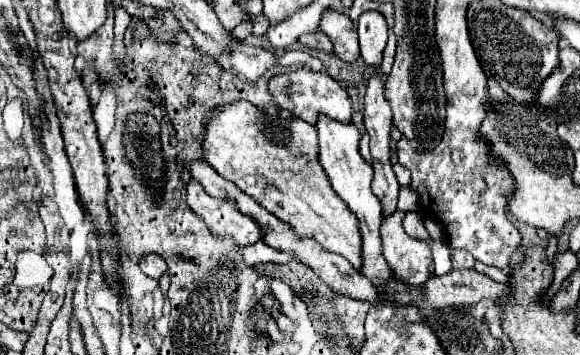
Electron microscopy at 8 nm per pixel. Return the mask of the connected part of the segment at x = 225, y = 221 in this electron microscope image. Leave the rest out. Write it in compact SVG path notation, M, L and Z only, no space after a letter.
M198 180L186 184L186 202L198 214L216 238L232 238L236 246L246 246L262 240L262 228L248 214L242 214L230 198L214 198L206 194Z

